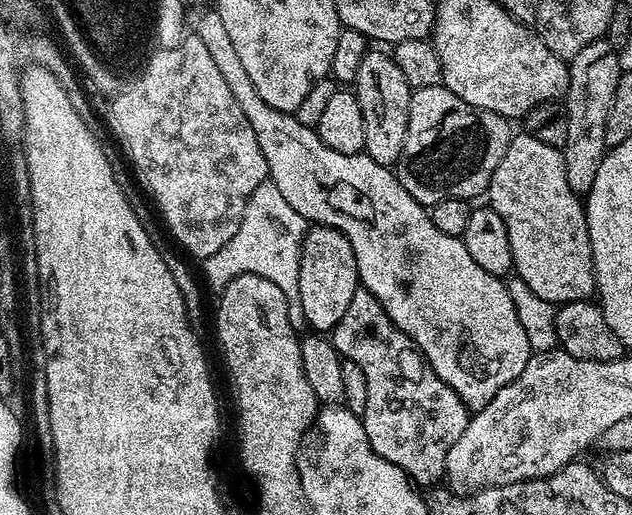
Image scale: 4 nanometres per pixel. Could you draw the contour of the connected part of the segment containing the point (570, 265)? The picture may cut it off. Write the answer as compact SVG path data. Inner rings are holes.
M531 133L523 134L513 134L502 161L498 161L498 169L494 169L494 177L490 177L486 192L487 202L506 224L506 237L510 237L515 274L526 281L526 285L530 285L530 289L534 289L542 301L563 305L579 299L591 300L596 293L596 274L590 249L590 233L581 196L576 195L574 189L570 189L570 181L566 181L563 150L538 141L538 137Z

